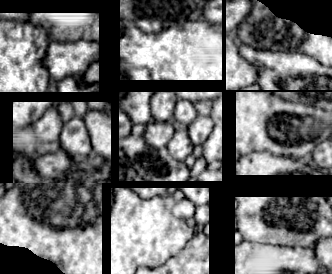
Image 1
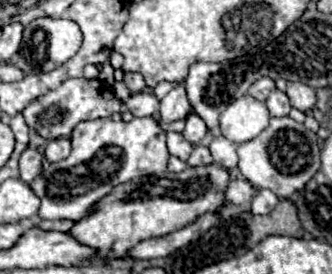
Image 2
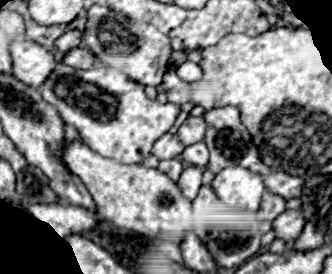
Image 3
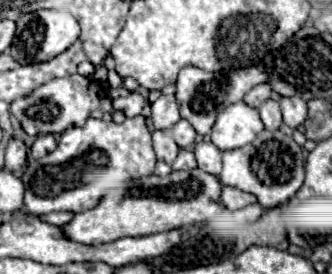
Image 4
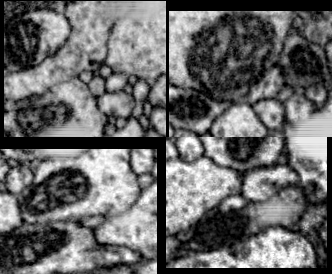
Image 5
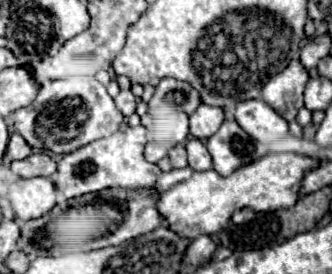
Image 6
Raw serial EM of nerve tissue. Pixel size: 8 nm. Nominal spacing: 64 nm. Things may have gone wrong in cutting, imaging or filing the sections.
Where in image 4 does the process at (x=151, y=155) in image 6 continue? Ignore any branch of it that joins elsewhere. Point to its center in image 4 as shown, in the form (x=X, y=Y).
(x=167, y=150)

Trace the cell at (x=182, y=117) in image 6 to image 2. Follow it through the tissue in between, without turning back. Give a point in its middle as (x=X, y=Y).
(x=174, y=106)

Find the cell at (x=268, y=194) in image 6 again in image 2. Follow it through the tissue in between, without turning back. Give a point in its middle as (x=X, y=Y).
(x=158, y=205)

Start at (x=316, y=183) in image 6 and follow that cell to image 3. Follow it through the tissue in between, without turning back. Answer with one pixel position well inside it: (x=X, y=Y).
(x=197, y=258)

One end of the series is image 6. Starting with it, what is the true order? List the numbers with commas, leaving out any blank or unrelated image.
6, 1, 5, 3, 4, 2

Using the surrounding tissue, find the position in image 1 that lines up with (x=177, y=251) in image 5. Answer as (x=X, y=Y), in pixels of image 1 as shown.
(x=216, y=5)

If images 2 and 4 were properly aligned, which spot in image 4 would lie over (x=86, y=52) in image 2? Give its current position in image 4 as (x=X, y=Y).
(x=80, y=49)

